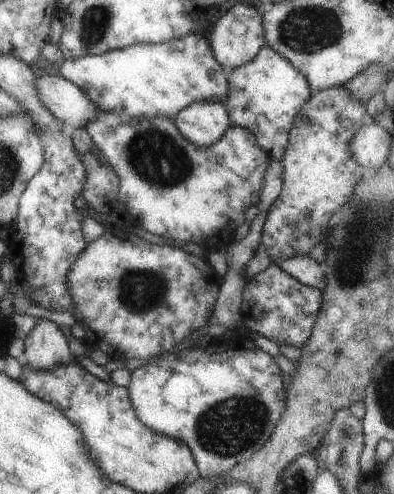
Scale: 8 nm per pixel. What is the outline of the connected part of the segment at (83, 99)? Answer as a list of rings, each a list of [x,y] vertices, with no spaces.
[[[58,75],[36,77],[36,92],[56,119],[75,128],[85,127],[89,120],[103,113],[82,89]]]

